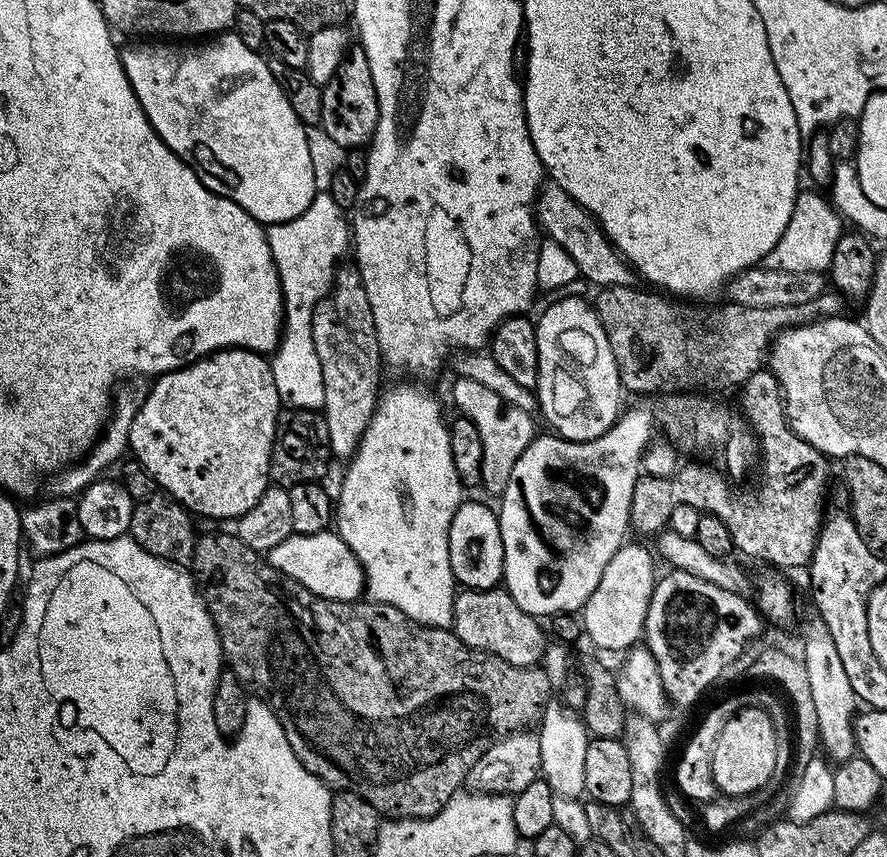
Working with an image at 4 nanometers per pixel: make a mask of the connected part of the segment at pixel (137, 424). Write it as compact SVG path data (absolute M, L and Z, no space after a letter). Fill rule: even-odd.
M224 348L221 352L213 352L210 356L204 356L201 360L187 364L185 368L155 377L151 384L152 389L149 390L148 397L145 395L141 399L138 414L134 414L134 422L130 426L128 447L131 455L148 471L150 478L154 478L157 489L178 501L182 507L188 509L189 513L197 517L198 515L209 516L212 520L229 520L229 522L246 514L246 510L250 510L250 506L254 506L254 502L258 502L258 498L262 498L264 491L270 487L268 467L272 457L272 443L276 437L276 419L280 417L282 411L278 398L278 386L274 386L274 374L269 357L252 352L248 348Z

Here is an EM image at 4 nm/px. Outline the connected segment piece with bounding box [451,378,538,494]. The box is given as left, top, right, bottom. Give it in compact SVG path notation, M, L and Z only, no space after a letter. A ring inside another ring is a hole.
M453 379L452 400L456 403L456 412L470 418L474 426L478 426L478 435L482 437L482 478L483 491L499 494L506 490L506 482L510 482L510 473L518 458L522 458L522 450L530 446L538 429L532 425L533 413L518 410L518 406L508 404L494 390L482 386L473 380Z

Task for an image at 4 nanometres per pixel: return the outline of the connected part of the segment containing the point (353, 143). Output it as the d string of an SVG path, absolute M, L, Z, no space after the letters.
M359 46L349 47L341 60L341 64L337 68L337 72L333 74L333 78L328 84L323 85L322 88L322 118L320 119L319 127L324 128L324 132L333 140L334 143L340 147L340 150L347 150L349 148L364 148L365 145L371 141L372 136L376 133L376 127L378 126L378 94L374 90L374 74L370 74L370 62L366 58L363 48Z

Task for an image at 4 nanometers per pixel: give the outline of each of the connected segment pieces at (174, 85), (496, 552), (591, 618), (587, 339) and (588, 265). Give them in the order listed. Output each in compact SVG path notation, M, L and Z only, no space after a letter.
M220 34L207 42L136 42L126 47L120 53L120 61L124 67L126 78L142 106L142 110L148 115L148 120L154 126L154 130L162 138L162 142L179 160L190 165L194 174L215 194L232 200L242 210L246 210L251 216L267 226L269 224L284 224L287 220L298 218L306 206L315 198L318 185L316 185L316 168L312 165L312 148L308 145L309 129L300 121L298 114L286 102L286 94L278 86L274 74L268 69L268 60L259 51L251 49L235 34Z
M465 499L450 522L450 566L457 585L464 588L495 588L504 575L504 547L500 533L500 517L484 504Z
M638 544L619 545L609 565L603 570L594 594L584 604L580 616L583 631L594 645L604 650L624 652L643 637L646 610L656 581L656 560L653 553L649 552Z
M564 296L541 314L535 326L538 382L534 391L539 415L544 415L552 427L549 429L564 440L579 442L606 434L621 415L622 389L618 366L595 307L576 296Z
M551 180L545 181L537 191L536 203L536 220L539 229L551 240L556 241L568 254L574 259L575 265L578 266L581 277L590 281L595 287L608 287L610 285L633 285L636 274L627 260L616 251L612 243L609 242L600 224L589 212L580 204L570 198L570 194L562 190L560 186Z

